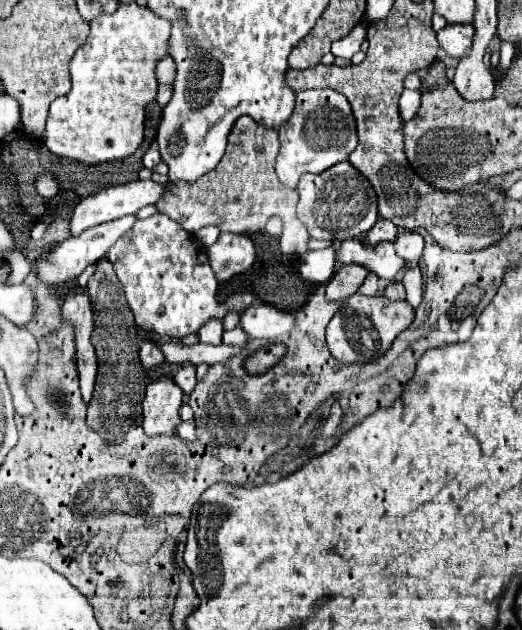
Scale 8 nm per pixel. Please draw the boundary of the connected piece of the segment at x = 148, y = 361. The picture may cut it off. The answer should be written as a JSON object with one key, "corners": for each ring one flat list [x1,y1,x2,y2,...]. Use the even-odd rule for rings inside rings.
{"corners":[[143,343,141,345,141,351,139,351,139,357,141,357,141,365,147,373,155,371,157,367,161,367,161,363,165,361,163,359,163,353,157,349,157,347,151,347,151,343]]}

